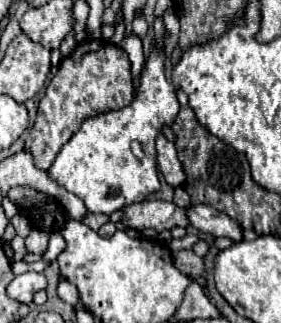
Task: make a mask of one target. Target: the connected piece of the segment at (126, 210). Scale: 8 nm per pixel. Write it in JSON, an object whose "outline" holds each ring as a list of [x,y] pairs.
{"outline":[[[151,199],[151,201],[141,201],[141,203],[133,203],[129,207],[123,207],[123,217],[121,223],[133,229],[155,229],[155,231],[165,231],[165,229],[173,229],[175,225],[181,227],[189,227],[185,209],[177,207],[175,203],[167,203],[167,201],[159,201],[159,199]]]}

